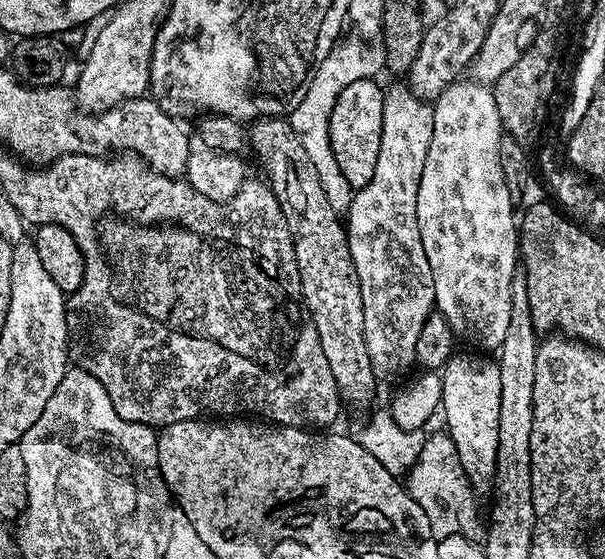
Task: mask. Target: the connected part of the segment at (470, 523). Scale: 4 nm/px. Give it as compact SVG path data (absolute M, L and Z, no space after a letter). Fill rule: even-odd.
M440 430L421 446L420 457L417 458L408 480L406 479L406 490L416 504L422 507L432 535L438 540L455 535L458 529L468 539L475 539L479 535L474 500L471 497L474 492L455 455L454 442L448 437L447 431ZM458 526L461 528L456 528Z

